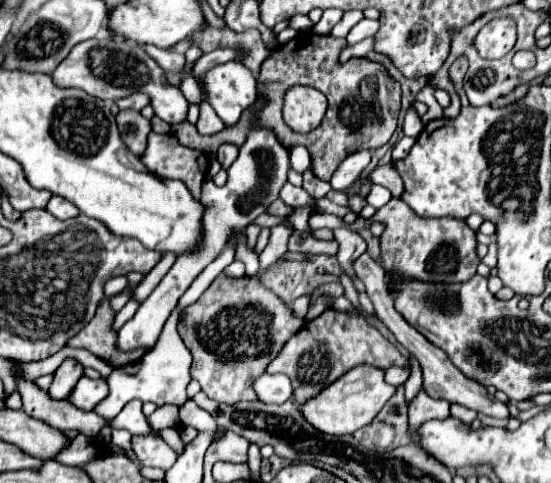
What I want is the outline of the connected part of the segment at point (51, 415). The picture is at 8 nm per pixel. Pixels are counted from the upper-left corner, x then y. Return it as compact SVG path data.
M20 381L18 393L24 401L24 411L40 421L46 421L58 431L78 429L82 435L94 437L106 425L96 413L78 411L70 401L54 401L48 397L48 391L38 389L32 381Z

